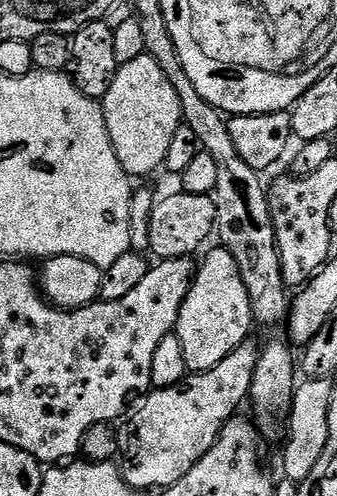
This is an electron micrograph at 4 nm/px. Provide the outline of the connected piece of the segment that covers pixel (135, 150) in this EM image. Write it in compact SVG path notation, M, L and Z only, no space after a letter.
M144 54L134 61L122 63L116 71L114 85L102 101L106 129L114 145L114 153L129 177L152 175L163 168L170 140L182 125L184 114L178 93L170 85L170 77L162 73L162 65Z

